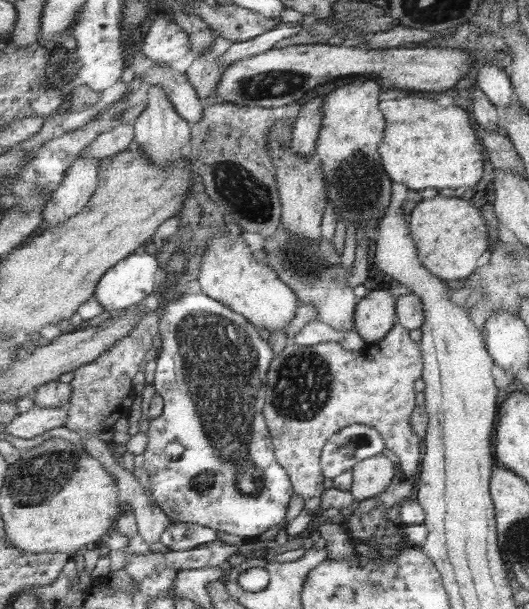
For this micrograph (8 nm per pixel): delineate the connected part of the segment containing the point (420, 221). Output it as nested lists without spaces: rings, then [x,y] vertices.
[[[438,195],[430,201],[418,203],[410,215],[410,231],[414,231],[414,244],[418,247],[422,264],[445,281],[469,279],[488,256],[488,225],[480,209],[464,199]]]

